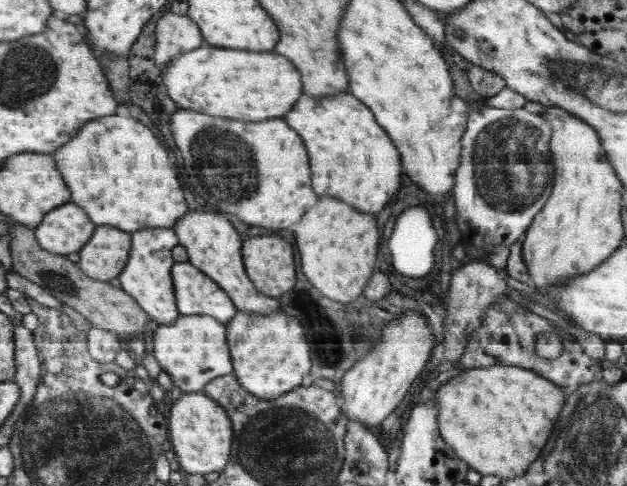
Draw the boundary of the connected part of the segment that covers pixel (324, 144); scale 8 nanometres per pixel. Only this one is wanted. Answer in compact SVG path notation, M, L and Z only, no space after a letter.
M350 93L308 97L296 103L296 111L284 115L308 143L312 171L316 171L316 195L334 195L364 213L378 213L400 185L400 155L386 131L374 121L372 111Z

